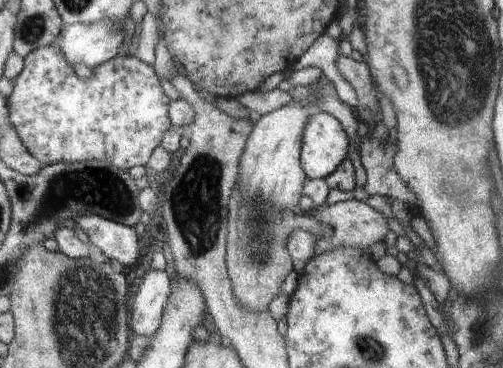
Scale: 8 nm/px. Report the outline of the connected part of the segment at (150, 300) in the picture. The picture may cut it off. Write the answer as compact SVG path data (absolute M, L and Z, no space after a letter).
M151 270L135 286L130 329L135 334L153 336L160 328L171 293L171 278L166 270Z

